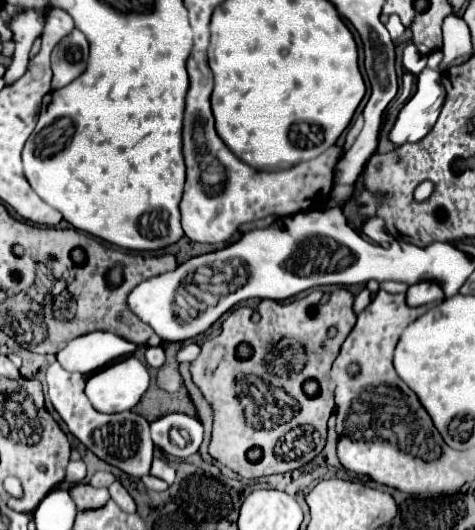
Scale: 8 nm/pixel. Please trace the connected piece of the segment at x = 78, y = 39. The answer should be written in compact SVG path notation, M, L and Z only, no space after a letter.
M72 30L52 52L52 90L64 88L86 70L88 40L80 30Z

